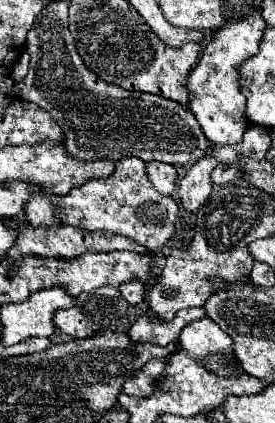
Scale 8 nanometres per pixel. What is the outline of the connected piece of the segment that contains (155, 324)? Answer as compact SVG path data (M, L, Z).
M203 307L181 309L181 311L177 311L177 315L171 321L161 321L161 319L155 319L155 317L149 317L147 313L143 313L129 329L129 337L133 341L141 341L141 343L149 341L155 345L167 345L167 343L179 339L179 333L187 323L193 323L203 317L205 317Z

